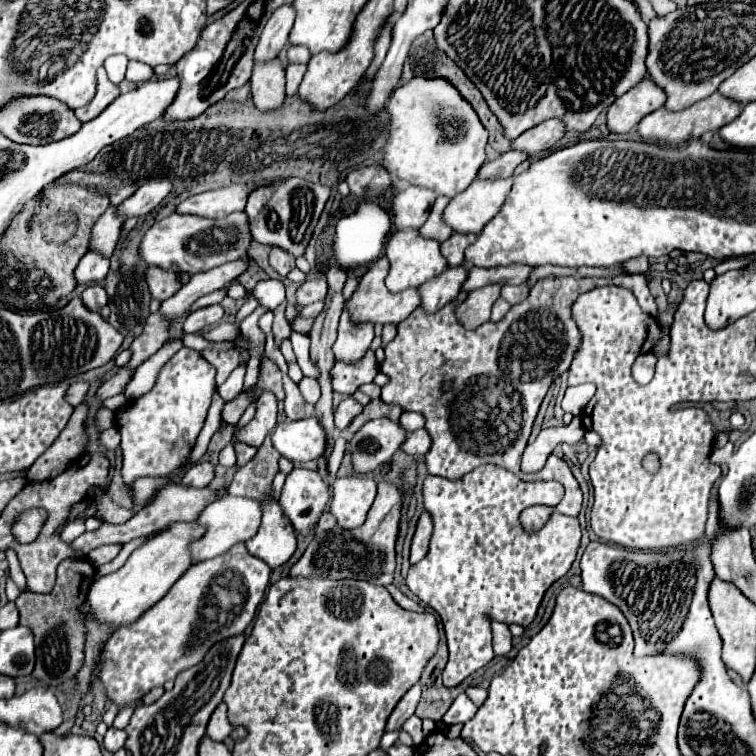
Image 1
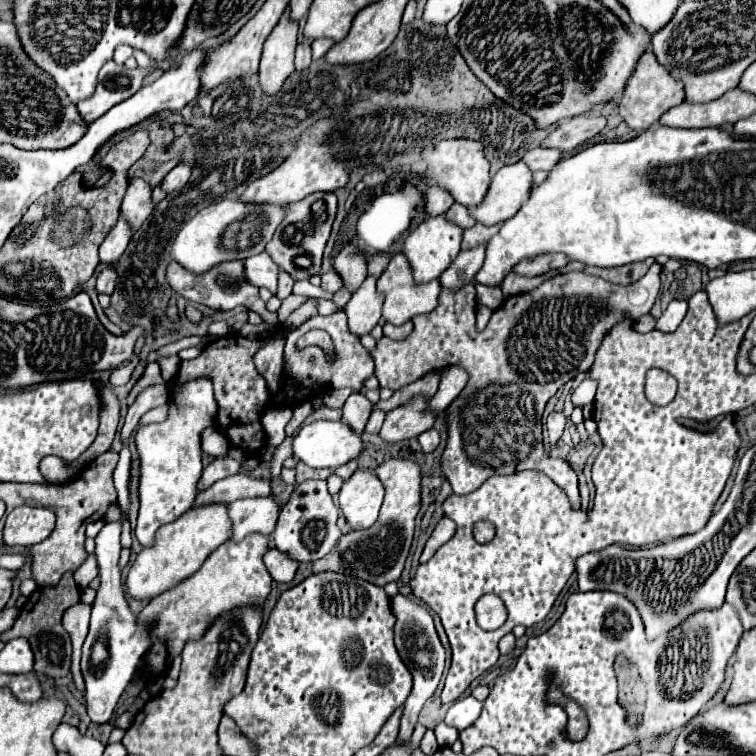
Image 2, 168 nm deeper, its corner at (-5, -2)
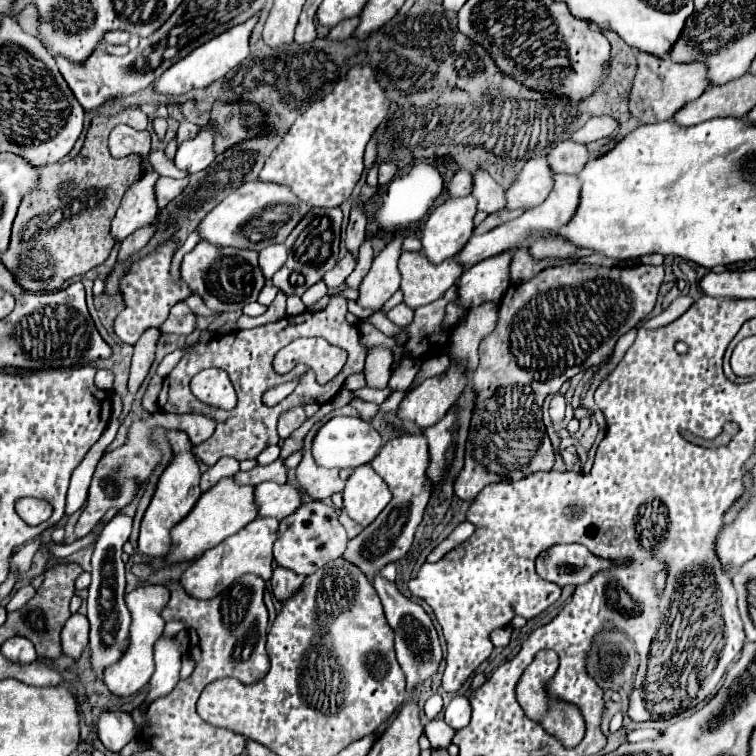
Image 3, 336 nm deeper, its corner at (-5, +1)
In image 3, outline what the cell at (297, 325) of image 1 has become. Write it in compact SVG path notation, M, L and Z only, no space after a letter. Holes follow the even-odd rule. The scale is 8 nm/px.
M332 296L328 302L328 306L320 312L304 312L298 316L286 316L274 324L266 324L260 328L252 328L252 330L238 330L238 332L230 332L224 336L214 336L208 342L200 342L194 344L176 364L174 370L168 374L168 378L164 380L164 390L160 392L158 398L158 408L166 414L184 414L184 412L206 412L210 416L214 416L218 420L218 428L214 432L214 438L208 438L206 442L194 446L192 454L202 460L206 466L212 466L216 460L224 458L224 456L232 456L236 460L248 460L248 458L256 458L266 446L270 444L278 444L278 432L276 432L276 422L278 416L290 406L306 406L306 404L324 404L330 398L334 398L344 380L354 374L354 372L362 372L364 370L364 360L366 360L366 348L360 344L358 340L358 326L350 324L346 320L348 314L348 306L346 306L346 298L344 296ZM302 336L322 336L326 340L332 340L336 346L344 348L348 352L348 362L342 368L342 372L330 382L320 386L316 382L315 374L312 370L308 369L298 378L298 386L296 390L282 400L280 404L268 408L262 404L262 394L268 388L274 388L278 384L288 382L290 378L294 378L294 374L276 374L272 370L272 360L276 356L276 352L294 342L296 338ZM204 368L220 368L228 374L236 394L238 394L238 406L234 410L222 410L222 408L214 408L214 406L202 406L202 402L192 394L190 390L190 380L192 376L196 376L200 370ZM312 380L312 382L310 382Z

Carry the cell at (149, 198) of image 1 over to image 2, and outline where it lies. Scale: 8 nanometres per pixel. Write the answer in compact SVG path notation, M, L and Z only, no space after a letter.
M180 163L180 165L176 165L176 167L162 179L160 187L162 187L162 191L166 191L166 193L174 193L174 191L180 191L180 189L188 183L188 179L190 179L190 165L188 165L188 163Z

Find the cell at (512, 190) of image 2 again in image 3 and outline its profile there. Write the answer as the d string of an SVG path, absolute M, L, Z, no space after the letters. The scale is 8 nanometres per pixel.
M536 156L526 162L518 180L506 190L508 208L534 208L542 204L554 186L554 172L546 156Z

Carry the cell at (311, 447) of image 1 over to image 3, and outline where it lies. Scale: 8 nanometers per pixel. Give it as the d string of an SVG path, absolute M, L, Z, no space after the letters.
M338 416L328 420L316 434L312 444L312 454L318 466L324 468L358 468L362 464L368 464L374 460L374 456L382 448L382 436L372 428L370 422L362 418L350 418L350 416Z

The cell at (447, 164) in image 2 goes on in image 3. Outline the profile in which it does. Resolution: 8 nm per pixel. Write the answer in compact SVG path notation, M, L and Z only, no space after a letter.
M476 172L474 174L474 198L478 200L478 210L492 214L498 212L506 206L506 194L500 184L496 184L490 174L486 172Z

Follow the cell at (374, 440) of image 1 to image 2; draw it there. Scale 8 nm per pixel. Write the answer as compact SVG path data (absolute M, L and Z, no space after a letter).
M414 397L410 403L388 411L384 425L378 433L380 439L392 445L428 431L434 419L430 419L430 415L422 415L422 407L426 407L426 401L422 397Z

